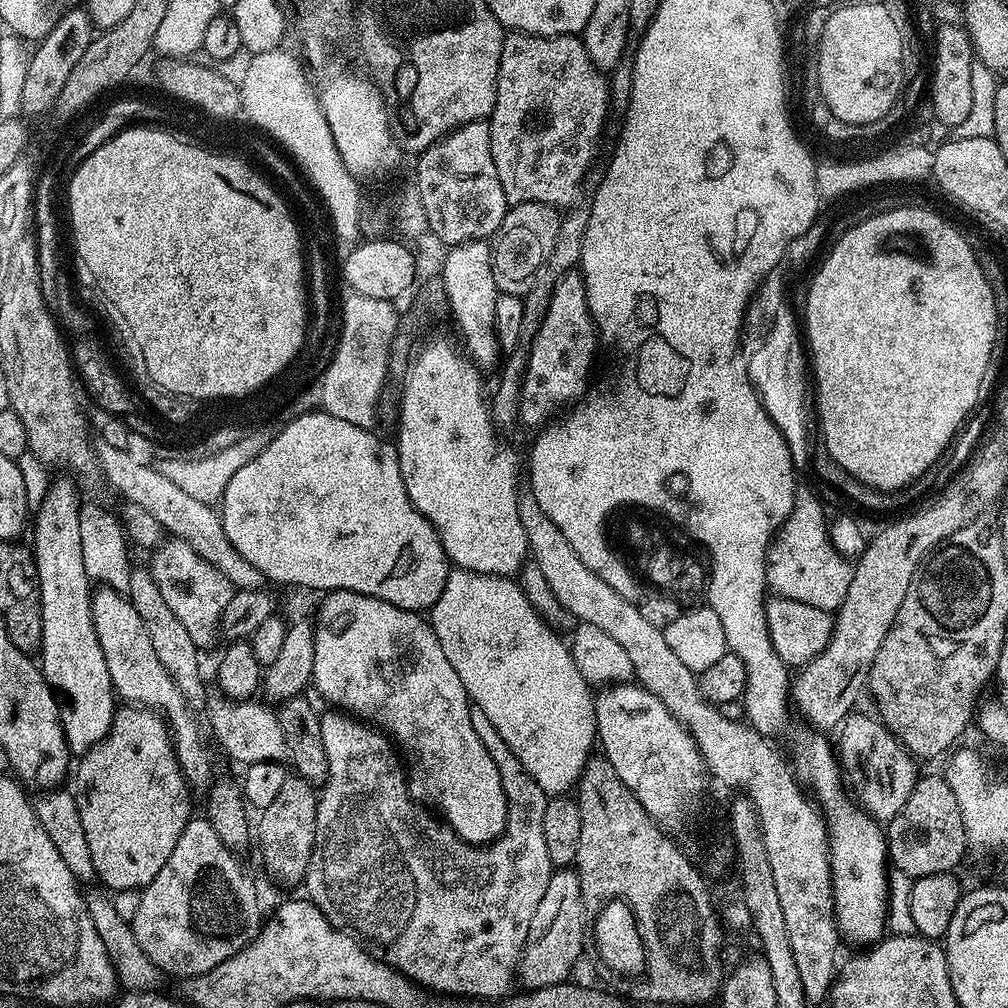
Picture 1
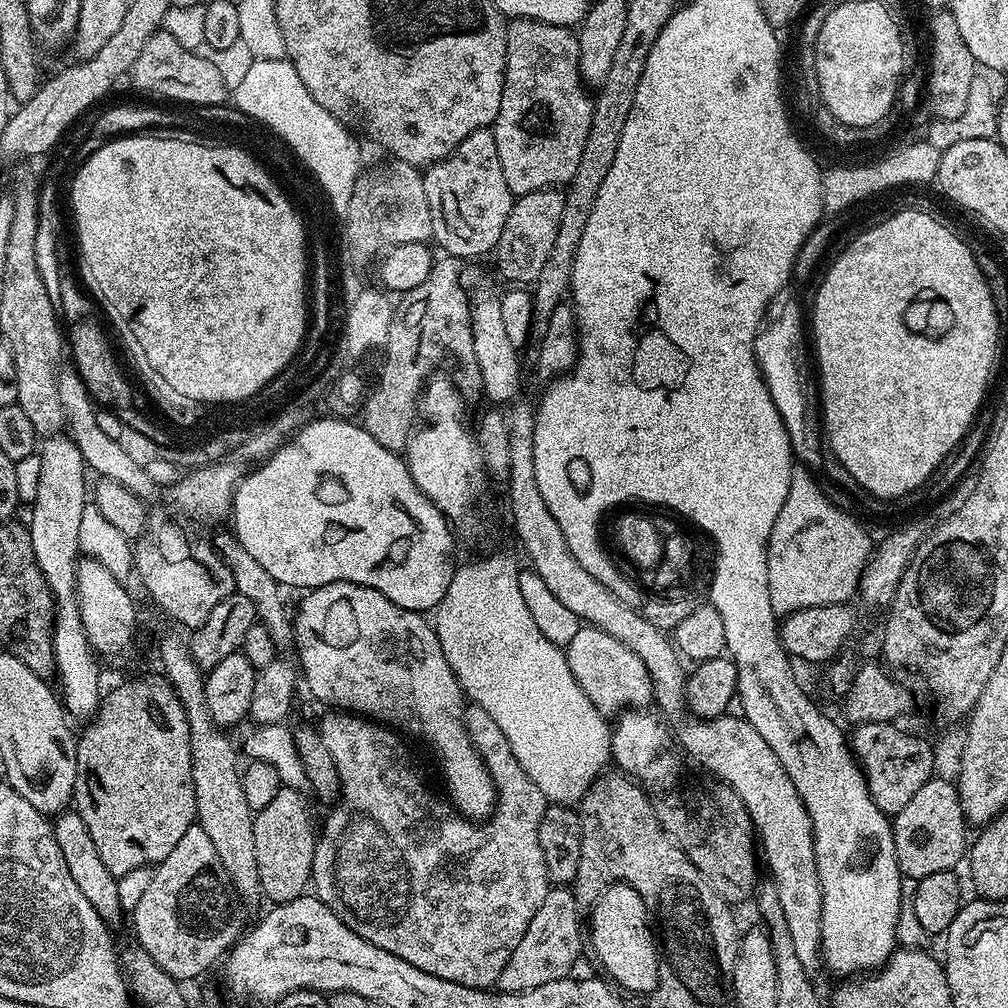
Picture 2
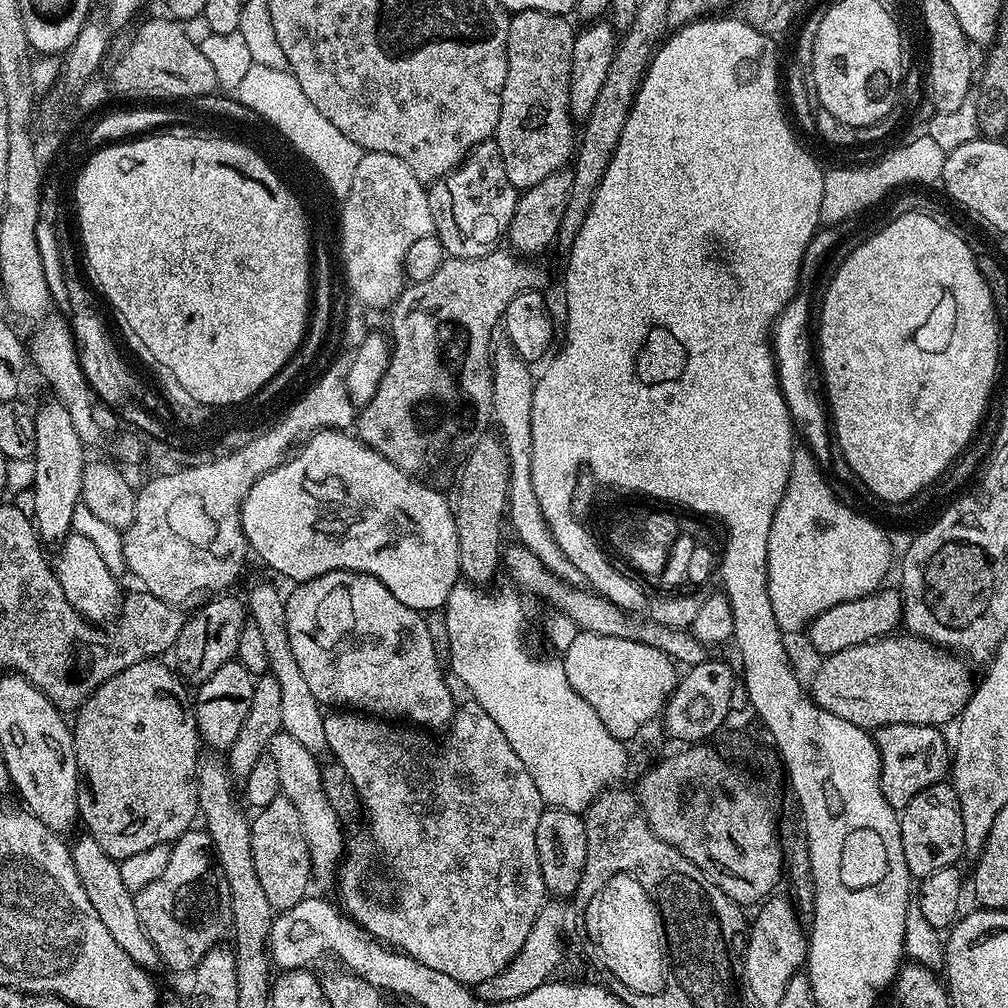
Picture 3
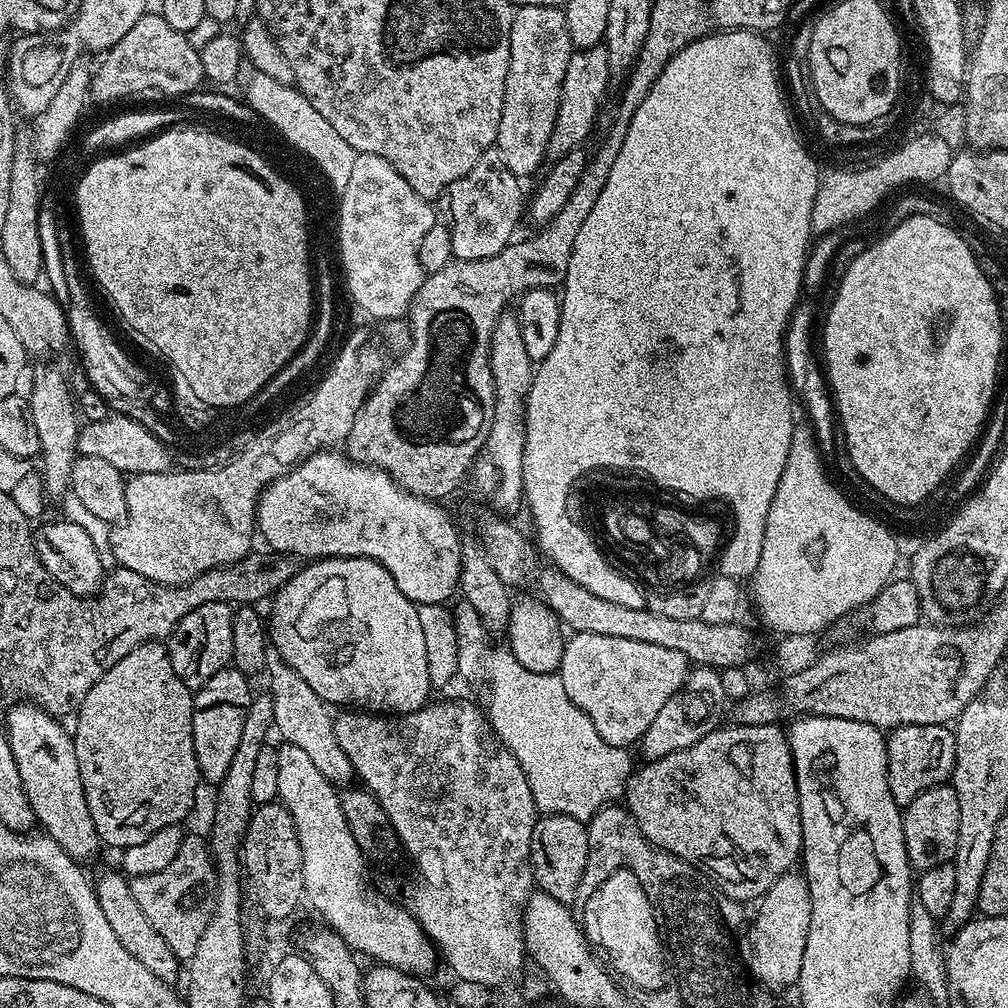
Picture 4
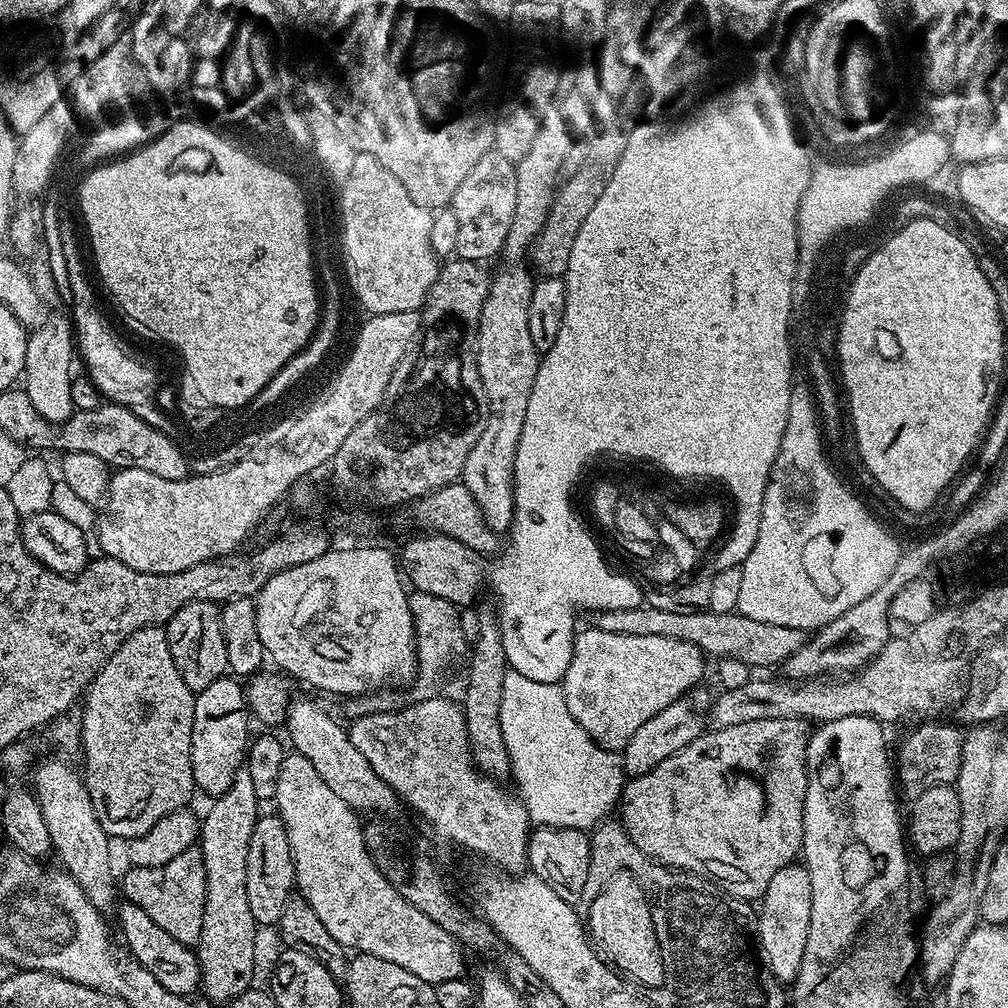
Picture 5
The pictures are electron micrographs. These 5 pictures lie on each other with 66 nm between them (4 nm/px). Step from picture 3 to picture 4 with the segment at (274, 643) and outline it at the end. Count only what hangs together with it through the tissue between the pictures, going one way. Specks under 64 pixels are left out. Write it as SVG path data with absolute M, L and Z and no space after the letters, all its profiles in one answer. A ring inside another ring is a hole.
M268 647L264 666L266 677L268 676L267 691L274 702L275 735L280 735L284 744L300 747L313 760L314 766L318 766L319 772L334 786L351 785L354 780L352 763L334 734L334 716L333 713L328 713L331 712L329 705L325 704L322 698L318 698L314 690L310 690L310 685L302 679L302 674L291 668L276 648Z

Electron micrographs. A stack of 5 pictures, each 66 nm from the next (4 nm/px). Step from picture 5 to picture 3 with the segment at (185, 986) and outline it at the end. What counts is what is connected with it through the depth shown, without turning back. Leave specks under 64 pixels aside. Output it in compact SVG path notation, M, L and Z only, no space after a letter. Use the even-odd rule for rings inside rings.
M81 834L76 841L71 841L70 847L74 870L78 870L78 882L82 882L82 890L86 890L86 898L90 898L90 906L94 906L94 914L98 914L99 920L104 923L106 930L114 938L114 942L118 942L118 946L122 946L122 950L126 950L126 954L130 954L130 958L138 967L145 970L159 969L161 967L160 955L154 942L150 942L150 938L138 918L134 893L126 890L126 885L122 883L122 870L117 860L110 858L106 854L106 850L102 850L102 846L98 846L98 842L94 842L94 838L87 834Z

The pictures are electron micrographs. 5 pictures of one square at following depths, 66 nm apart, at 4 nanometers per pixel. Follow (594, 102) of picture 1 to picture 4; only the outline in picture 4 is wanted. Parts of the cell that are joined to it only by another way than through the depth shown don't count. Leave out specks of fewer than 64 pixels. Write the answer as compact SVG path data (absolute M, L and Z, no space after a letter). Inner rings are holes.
M521 3L513 11L510 22L510 70L506 74L506 90L502 102L502 122L498 122L495 147L500 149L506 166L521 178L532 176L540 163L548 156L550 134L558 118L558 102L562 98L562 78L566 78L566 66L574 49L570 30L566 30L566 14L563 7L526 6Z

